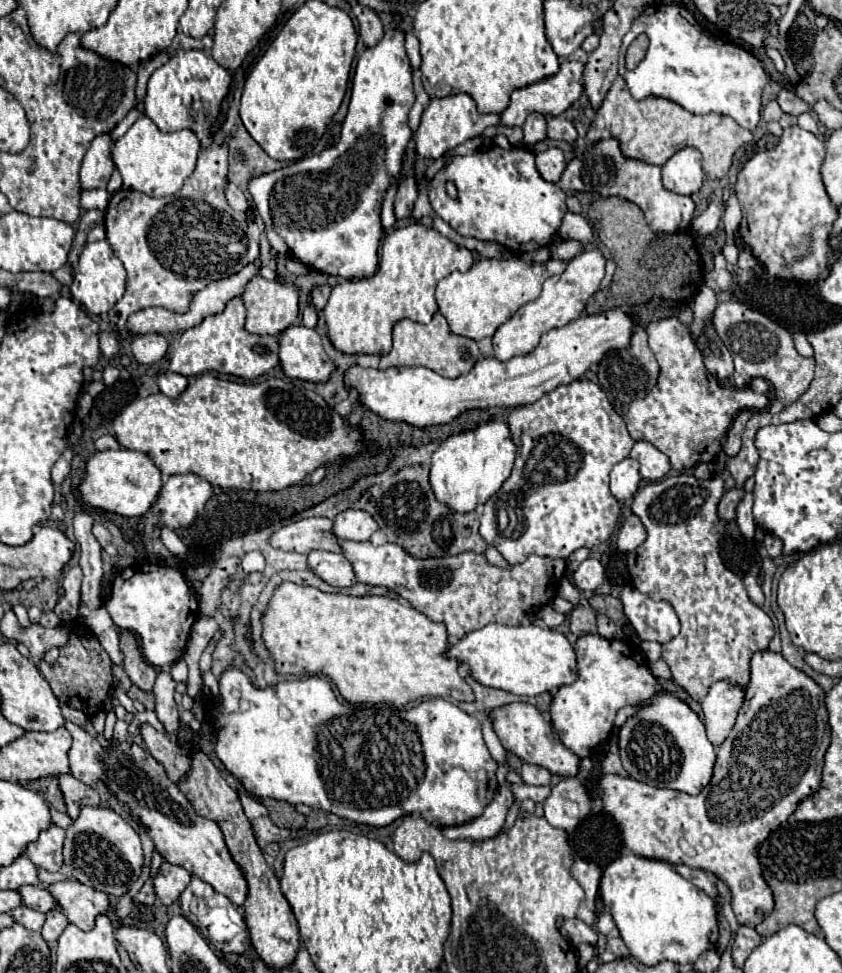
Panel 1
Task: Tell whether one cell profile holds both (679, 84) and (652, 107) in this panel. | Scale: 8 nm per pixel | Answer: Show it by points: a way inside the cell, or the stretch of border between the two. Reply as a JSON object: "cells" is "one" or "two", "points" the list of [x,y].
{"cells":"two","points":[[624,80],[631,96],[635,100],[641,101],[650,97],[666,98],[671,100],[671,102],[682,105],[685,110],[693,114],[706,114]]}

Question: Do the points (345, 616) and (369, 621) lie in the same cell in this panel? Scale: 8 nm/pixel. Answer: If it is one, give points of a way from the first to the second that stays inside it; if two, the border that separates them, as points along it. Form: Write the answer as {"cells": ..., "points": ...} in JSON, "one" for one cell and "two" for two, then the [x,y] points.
{"cells":"one","points":[[356,619]]}

